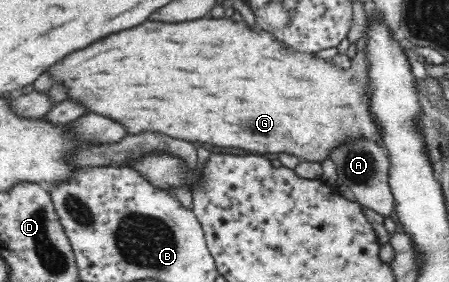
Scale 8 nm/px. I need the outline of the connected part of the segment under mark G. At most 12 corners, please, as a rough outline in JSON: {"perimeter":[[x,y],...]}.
{"perimeter":[[145,22],[53,85],[125,134],[321,162],[381,144],[351,69]]}

